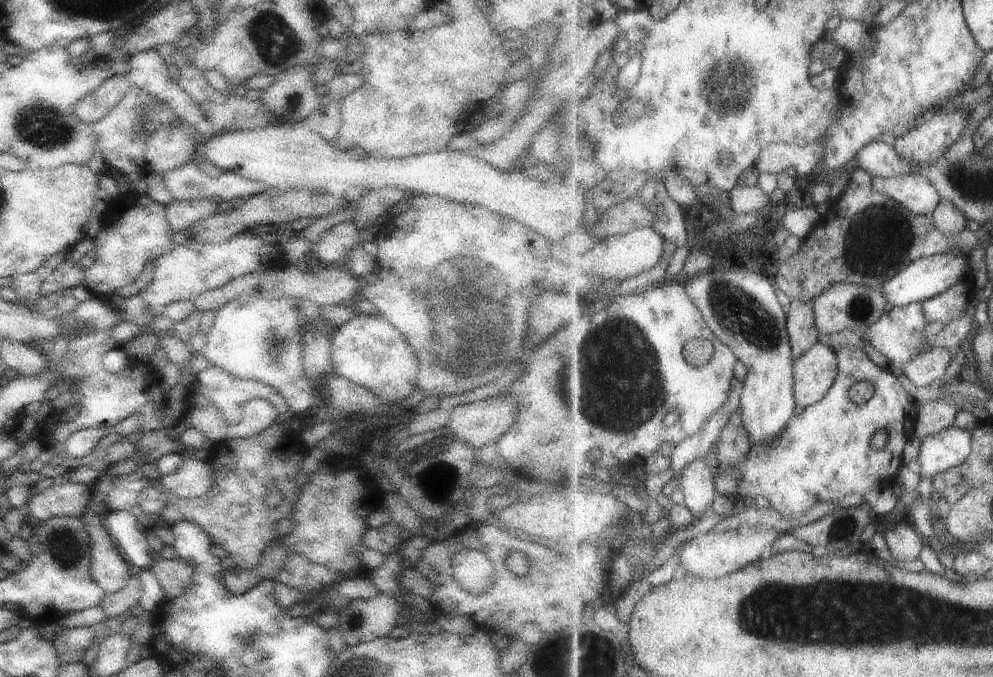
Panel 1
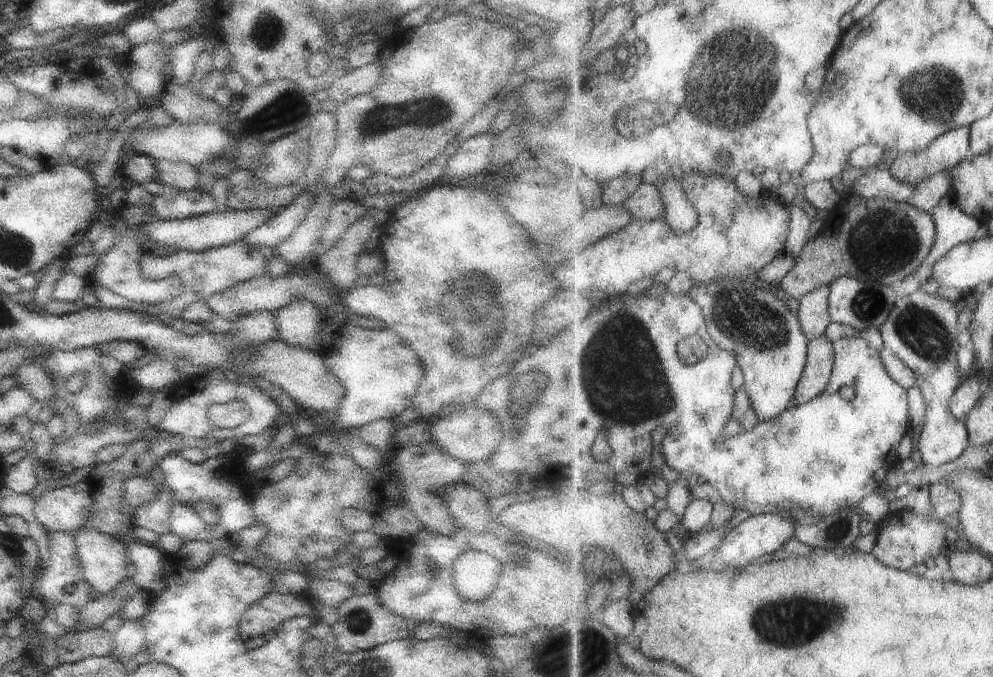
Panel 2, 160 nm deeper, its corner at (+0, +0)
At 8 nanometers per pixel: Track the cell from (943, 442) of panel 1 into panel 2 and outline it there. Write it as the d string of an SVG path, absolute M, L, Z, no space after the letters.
M918 288L914 294L898 300L889 318L879 328L884 347L917 374L916 386L922 392L925 414L916 438L925 466L937 467L955 461L971 444L967 426L957 420L950 410L951 398L962 384L957 364L957 350L962 347L957 338L965 329L959 325L959 313L955 302L927 294L923 288Z

